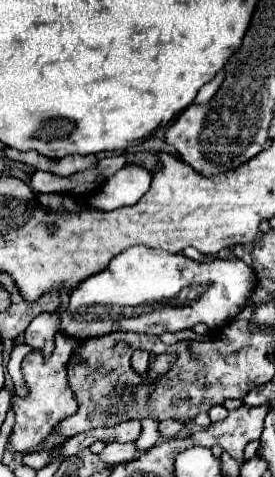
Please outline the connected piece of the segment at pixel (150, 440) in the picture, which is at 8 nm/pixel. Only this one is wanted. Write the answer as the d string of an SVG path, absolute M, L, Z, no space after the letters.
M143 419L143 435L137 439L137 451L147 451L157 443L157 439L159 439L157 425L159 425L159 421L155 421L155 419Z

